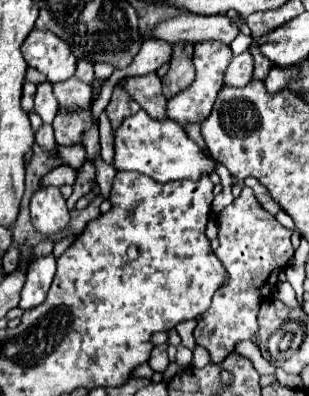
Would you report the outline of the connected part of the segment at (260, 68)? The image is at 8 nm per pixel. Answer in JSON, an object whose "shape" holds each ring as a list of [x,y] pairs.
{"shape":[[[251,44],[251,54],[253,54],[253,58],[255,58],[255,72],[253,72],[253,78],[265,78],[269,72],[271,72],[271,68],[275,66],[273,62],[269,62],[269,60],[265,60],[265,56],[261,56],[261,54],[257,54],[257,44]]]}

